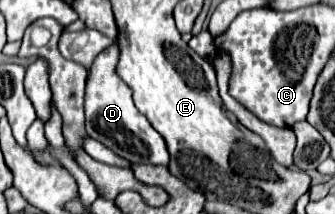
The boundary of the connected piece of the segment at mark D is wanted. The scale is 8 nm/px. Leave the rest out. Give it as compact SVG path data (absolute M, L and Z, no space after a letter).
M114 43L106 47L106 51L102 51L92 63L92 69L86 81L86 99L84 99L86 131L92 139L104 143L108 149L130 159L132 163L168 167L170 155L168 155L166 141L162 139L162 135L154 131L154 127L150 127L148 119L136 111L130 87L114 71L118 59L120 59L120 51L118 51L118 45Z

